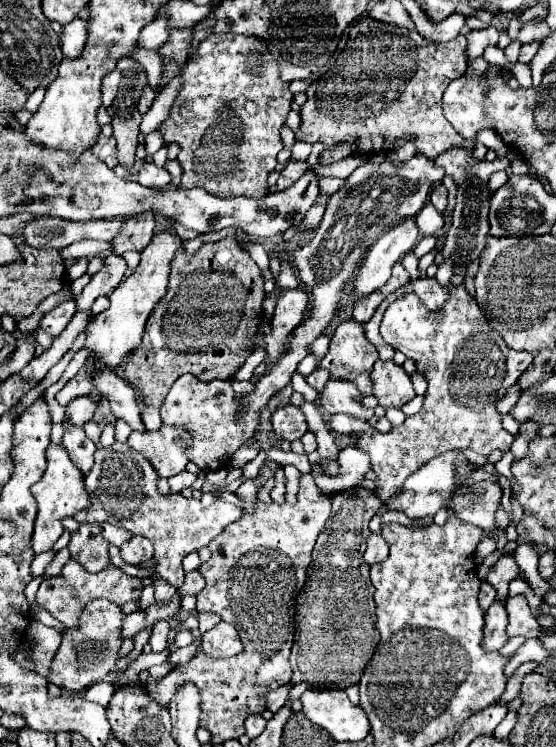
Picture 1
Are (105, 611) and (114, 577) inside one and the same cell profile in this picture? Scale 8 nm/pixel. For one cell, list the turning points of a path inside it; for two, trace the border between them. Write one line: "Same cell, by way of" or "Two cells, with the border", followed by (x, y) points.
Two cells, with the border (67, 627), (73, 628), (77, 626), (79, 615), (91, 599), (105, 598), (110, 602), (122, 605)

